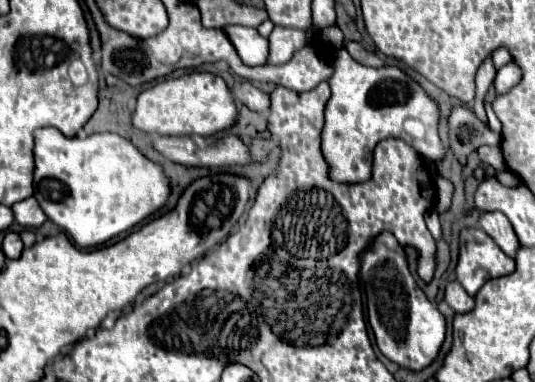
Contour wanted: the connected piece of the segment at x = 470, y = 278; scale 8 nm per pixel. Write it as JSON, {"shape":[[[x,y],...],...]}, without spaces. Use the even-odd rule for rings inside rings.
{"shape":[[[469,227],[459,233],[459,261],[455,273],[457,281],[471,297],[483,287],[485,281],[513,271],[513,257],[505,255],[485,231]]]}

